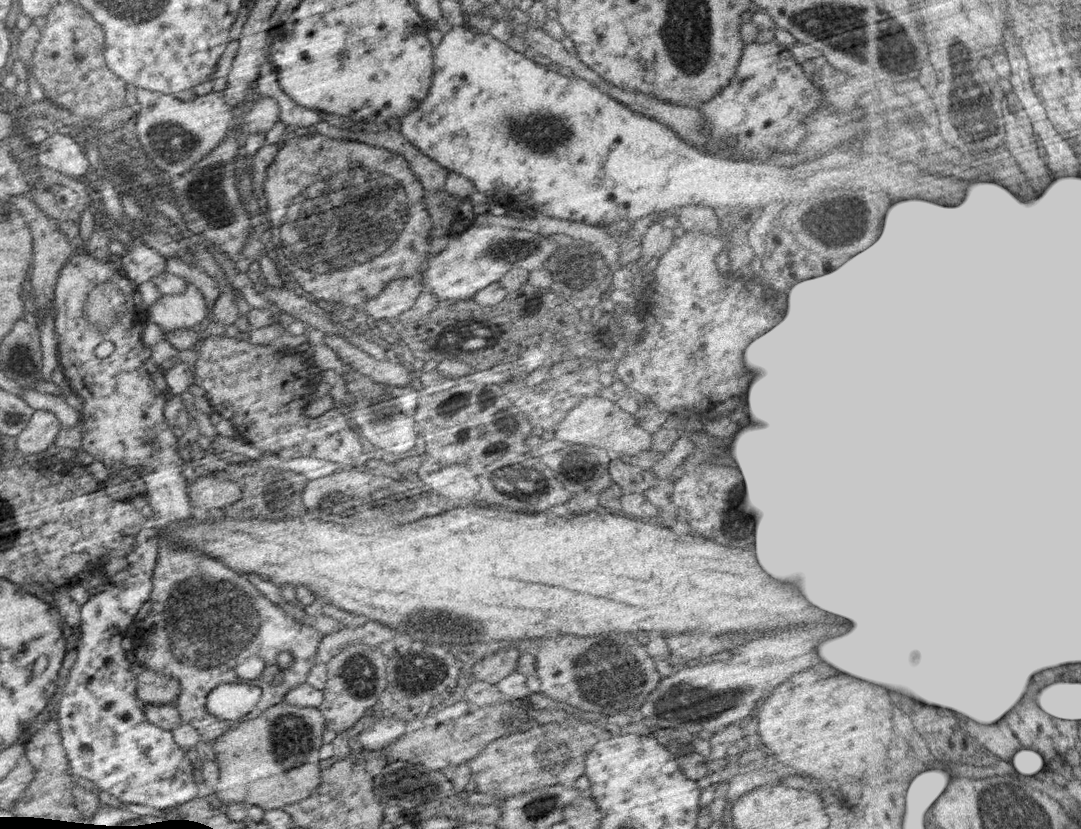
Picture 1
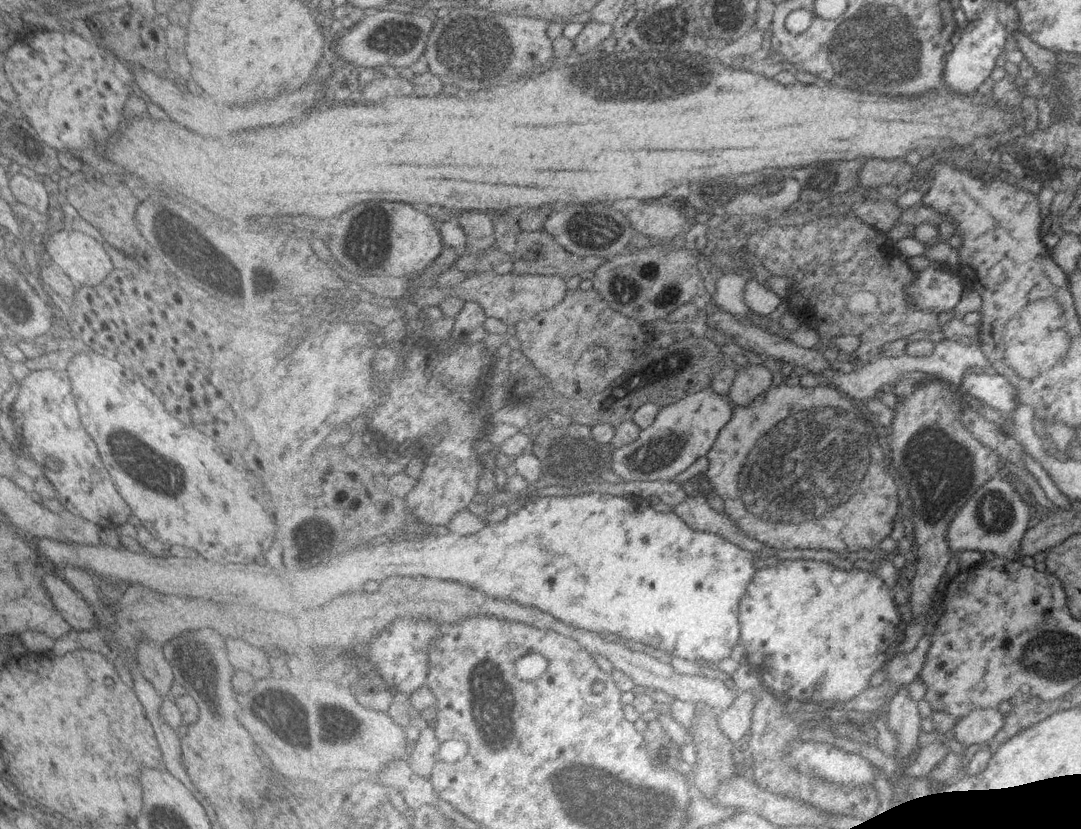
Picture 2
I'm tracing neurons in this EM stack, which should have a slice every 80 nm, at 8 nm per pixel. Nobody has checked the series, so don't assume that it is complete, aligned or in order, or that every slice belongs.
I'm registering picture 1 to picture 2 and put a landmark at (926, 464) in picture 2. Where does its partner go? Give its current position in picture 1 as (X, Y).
(228, 201)

